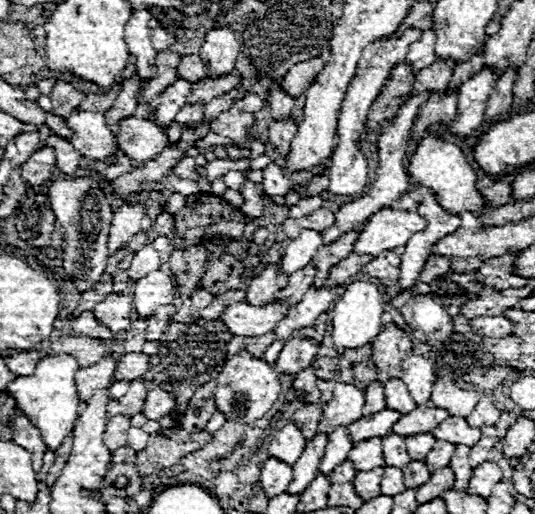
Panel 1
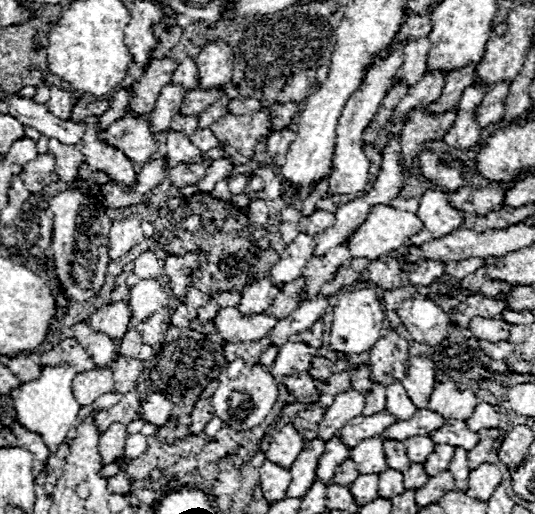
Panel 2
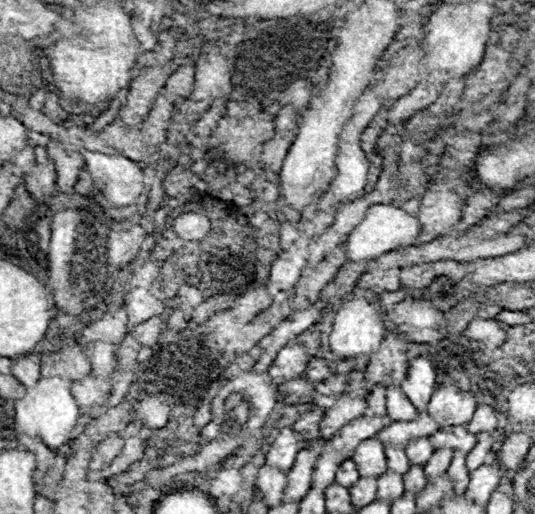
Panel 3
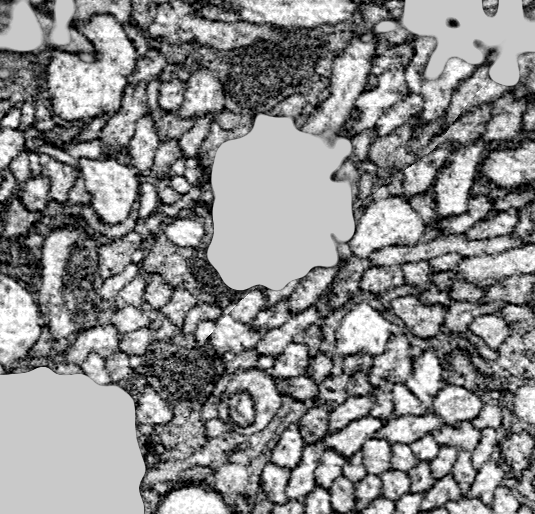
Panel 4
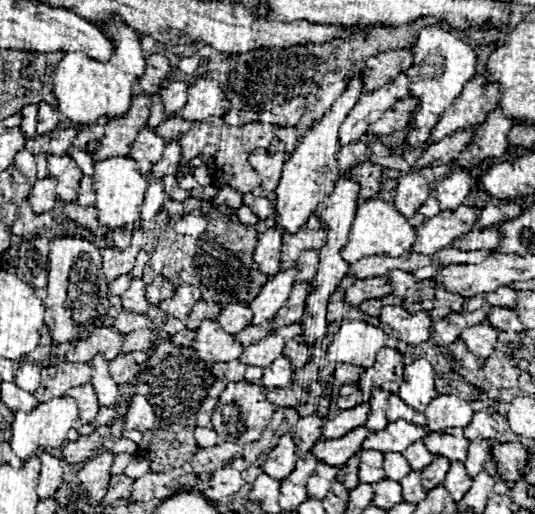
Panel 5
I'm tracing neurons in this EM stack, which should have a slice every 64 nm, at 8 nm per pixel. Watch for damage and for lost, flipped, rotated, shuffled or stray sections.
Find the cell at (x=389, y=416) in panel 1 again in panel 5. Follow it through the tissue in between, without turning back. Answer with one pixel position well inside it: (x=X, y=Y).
(x=337, y=452)

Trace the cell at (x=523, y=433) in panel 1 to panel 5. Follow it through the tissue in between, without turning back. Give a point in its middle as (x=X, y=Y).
(x=510, y=458)

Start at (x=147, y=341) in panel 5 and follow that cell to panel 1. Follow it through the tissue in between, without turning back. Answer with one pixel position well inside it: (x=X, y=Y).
(x=159, y=321)

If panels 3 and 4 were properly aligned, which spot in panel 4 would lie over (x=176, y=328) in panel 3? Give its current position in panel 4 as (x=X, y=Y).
(x=170, y=334)

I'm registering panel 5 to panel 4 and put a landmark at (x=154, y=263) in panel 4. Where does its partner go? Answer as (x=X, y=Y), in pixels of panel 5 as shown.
(x=160, y=257)

